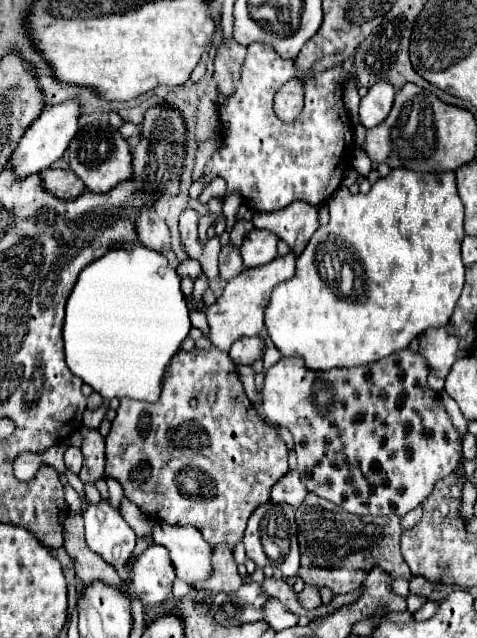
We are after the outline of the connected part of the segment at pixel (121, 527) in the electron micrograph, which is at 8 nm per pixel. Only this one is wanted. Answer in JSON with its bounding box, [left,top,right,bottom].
[83,501,135,571]

